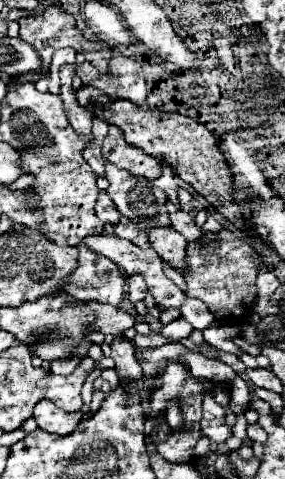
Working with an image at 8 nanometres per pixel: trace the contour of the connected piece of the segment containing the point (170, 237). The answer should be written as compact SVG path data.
M173 227L151 229L149 231L149 243L161 255L161 259L165 263L169 263L173 269L177 269L179 273L187 271L187 263L185 263L187 241Z

